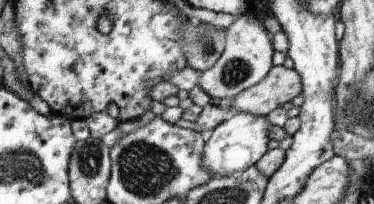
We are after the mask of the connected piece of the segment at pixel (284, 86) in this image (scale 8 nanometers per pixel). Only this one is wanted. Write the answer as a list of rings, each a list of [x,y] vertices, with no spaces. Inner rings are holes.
[[[272,66],[269,73],[254,86],[239,92],[230,100],[232,111],[264,115],[282,107],[302,92],[299,74],[285,66]]]

